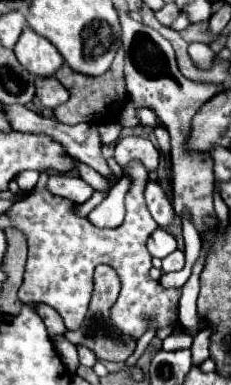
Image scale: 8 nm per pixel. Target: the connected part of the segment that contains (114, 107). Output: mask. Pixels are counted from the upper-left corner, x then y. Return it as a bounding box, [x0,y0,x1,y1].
[55,49,127,125]

